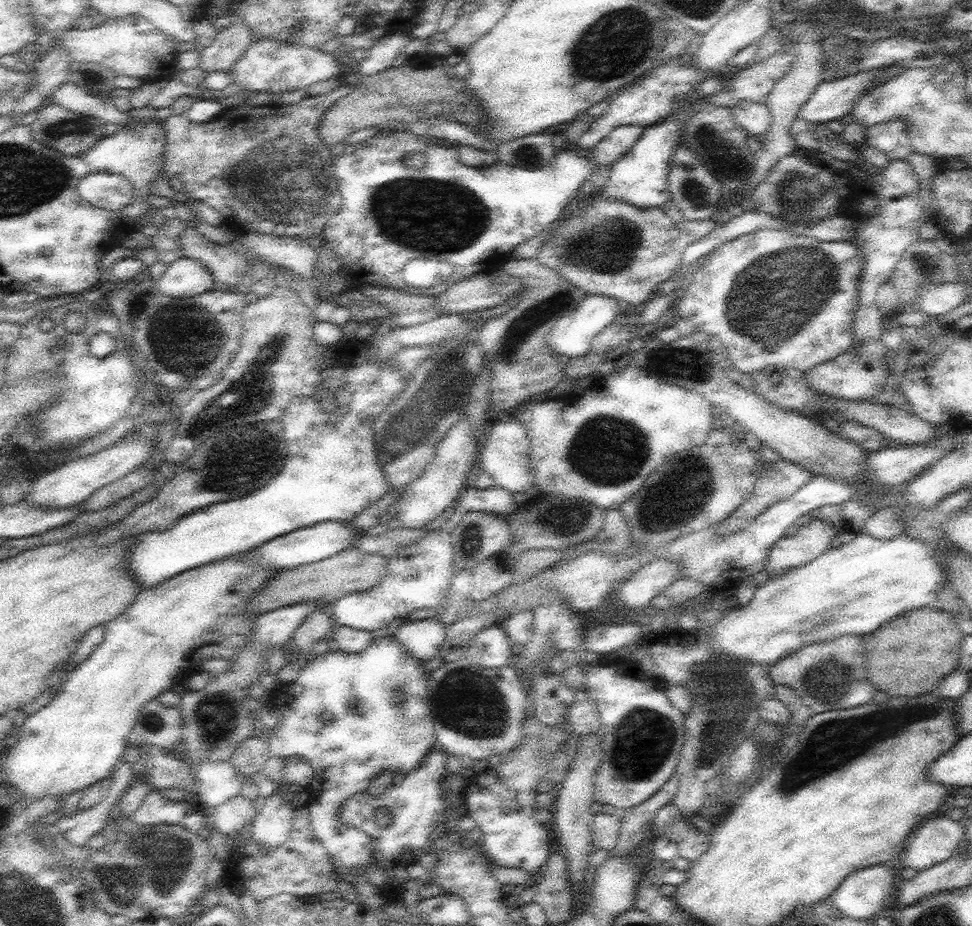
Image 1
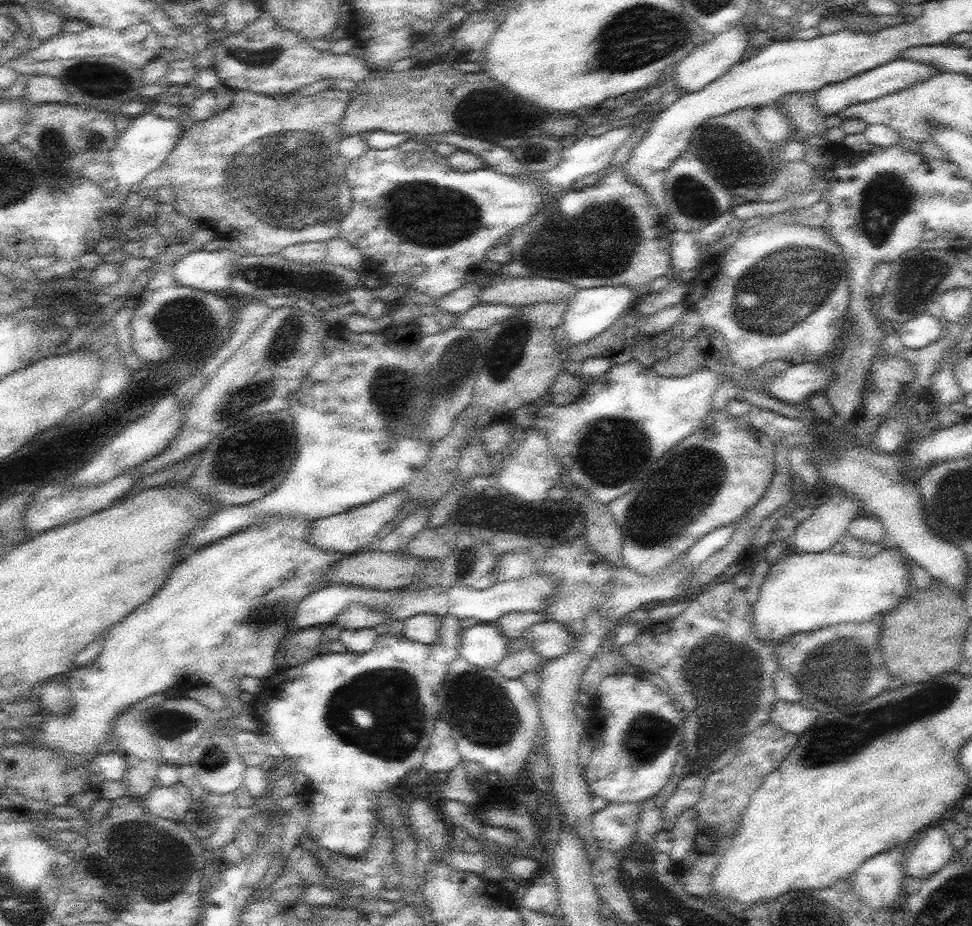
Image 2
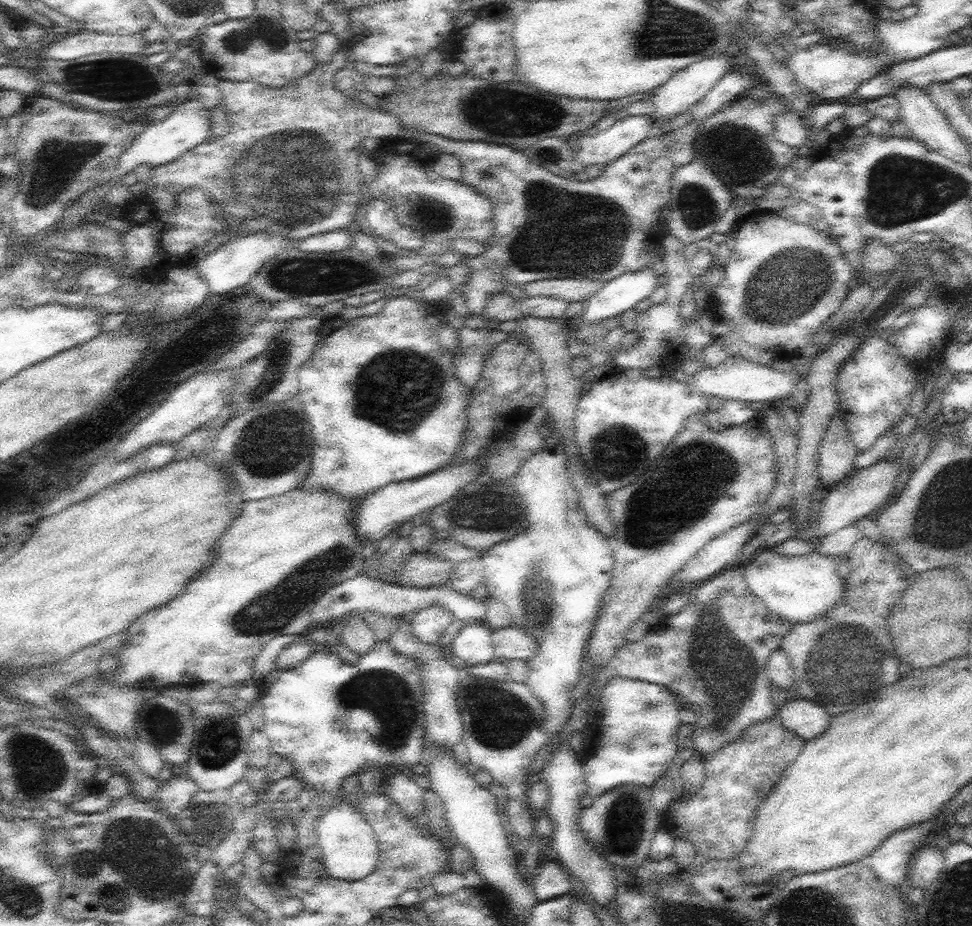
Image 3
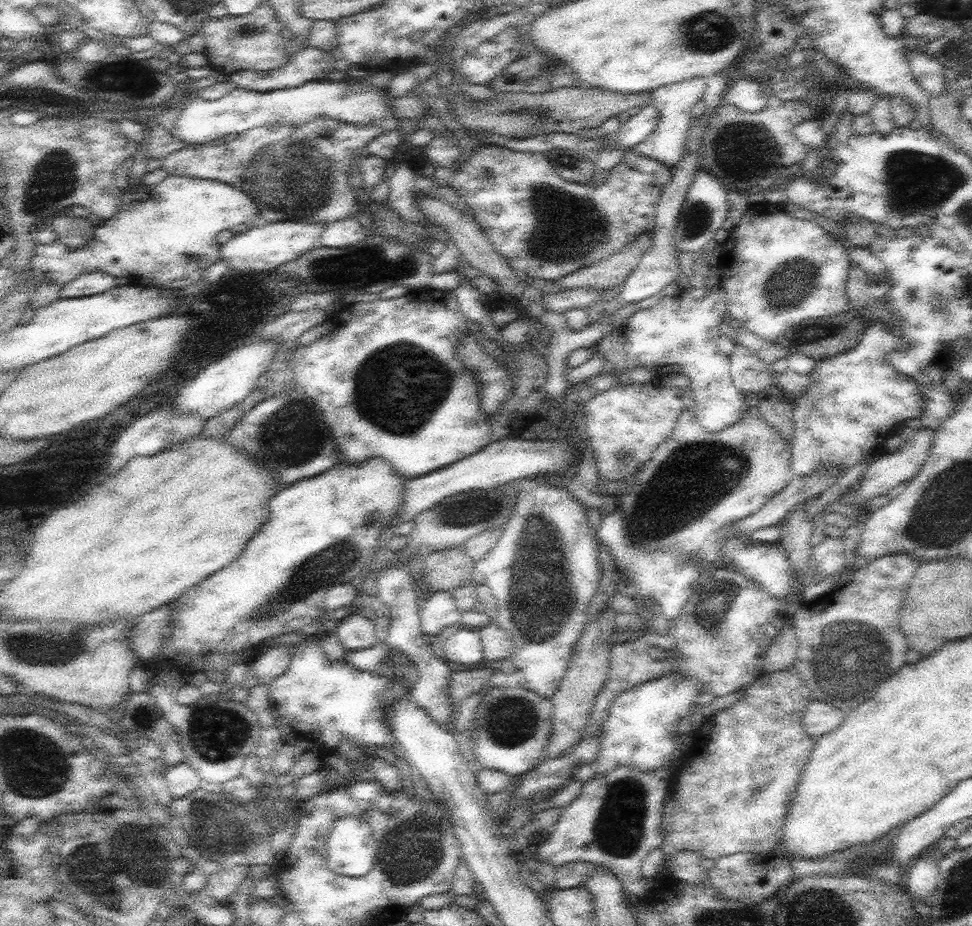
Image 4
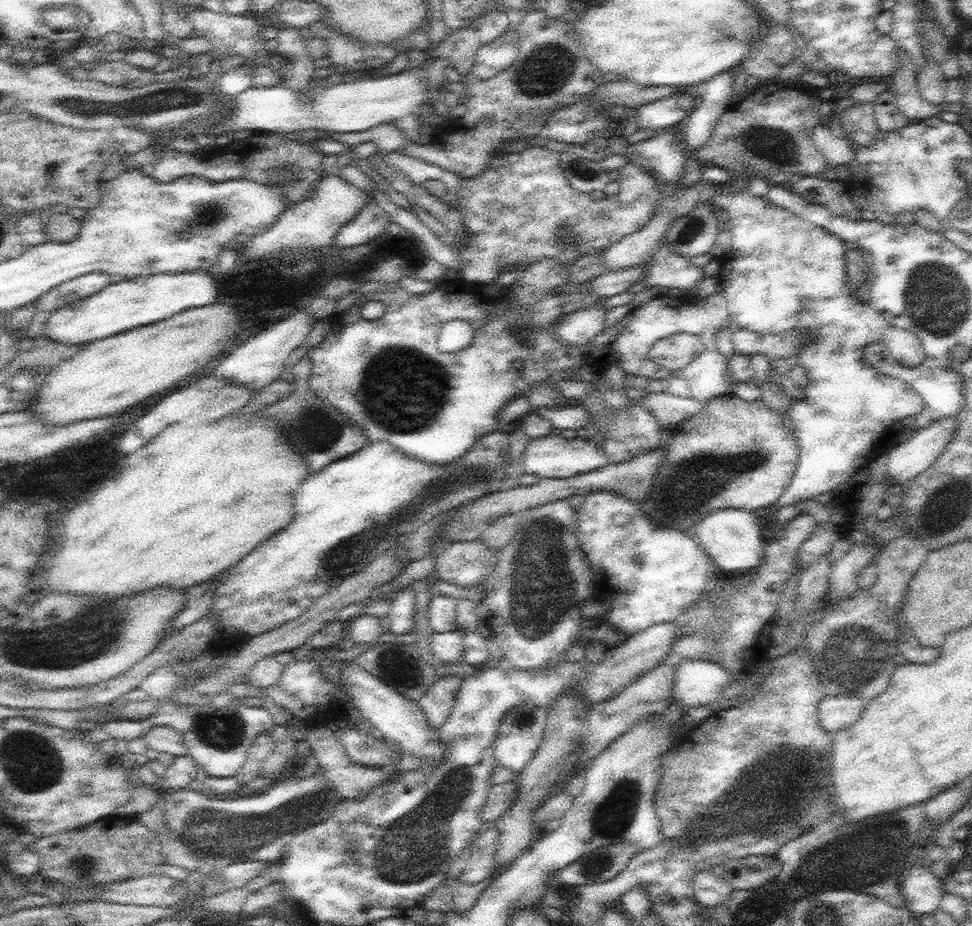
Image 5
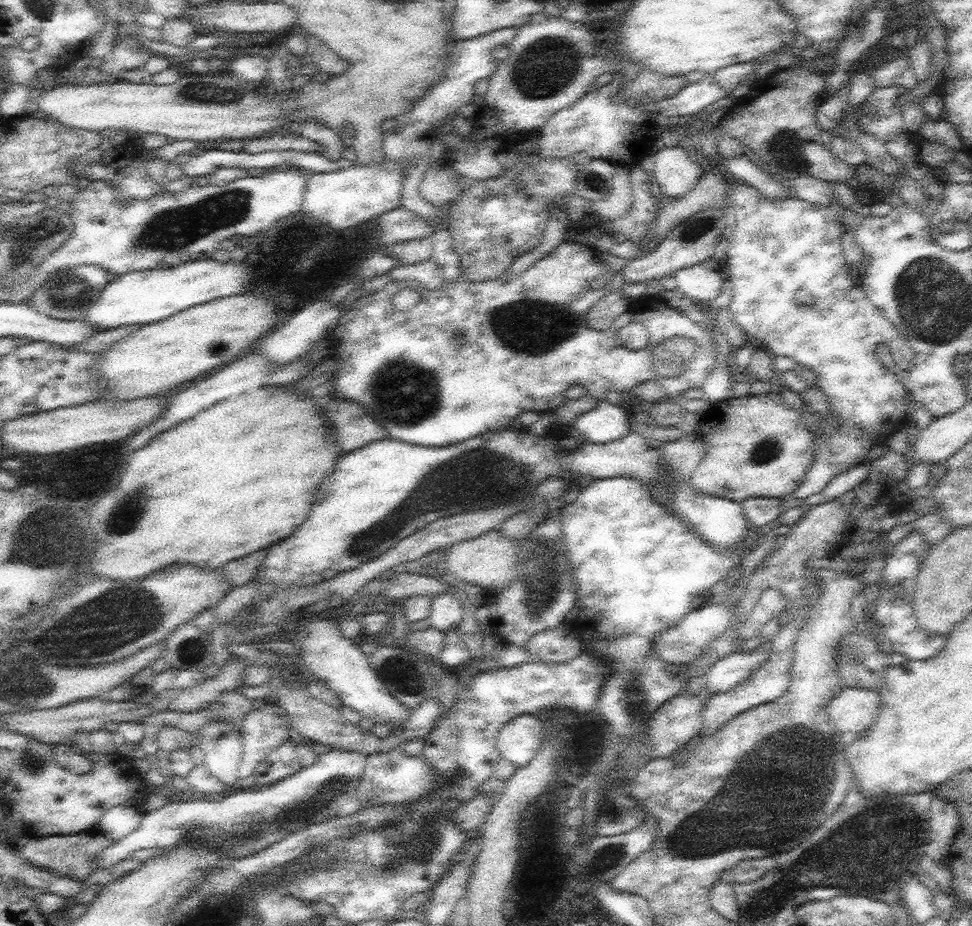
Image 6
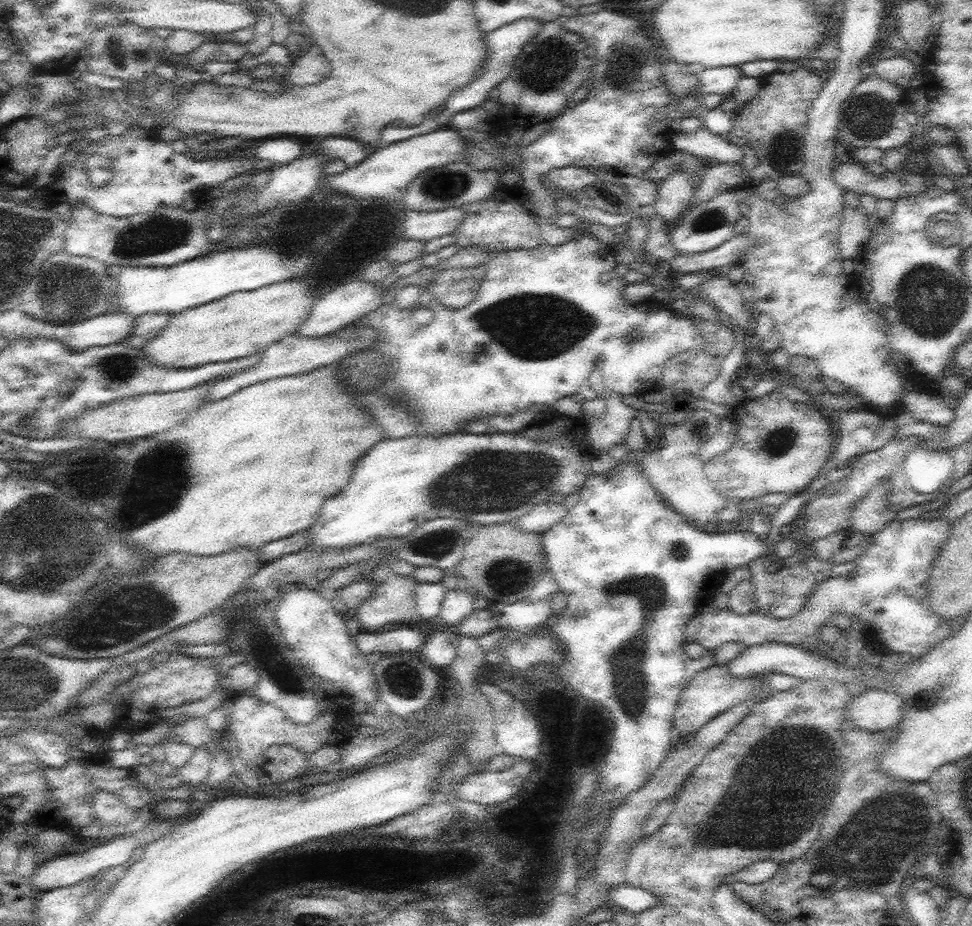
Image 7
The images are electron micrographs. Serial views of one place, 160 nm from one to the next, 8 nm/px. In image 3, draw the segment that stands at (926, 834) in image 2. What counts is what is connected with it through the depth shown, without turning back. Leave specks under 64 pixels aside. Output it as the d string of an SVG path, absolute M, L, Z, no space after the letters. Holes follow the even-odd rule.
M936 845L921 849L914 855L909 870L910 882L914 888L925 890L932 884L945 866L945 852Z

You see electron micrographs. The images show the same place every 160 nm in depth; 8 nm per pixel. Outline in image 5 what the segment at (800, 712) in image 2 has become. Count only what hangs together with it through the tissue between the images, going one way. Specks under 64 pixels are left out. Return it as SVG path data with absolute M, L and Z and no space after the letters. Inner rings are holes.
M826 695L818 707L821 727L829 733L844 730L860 718L866 705L864 699L852 695Z

